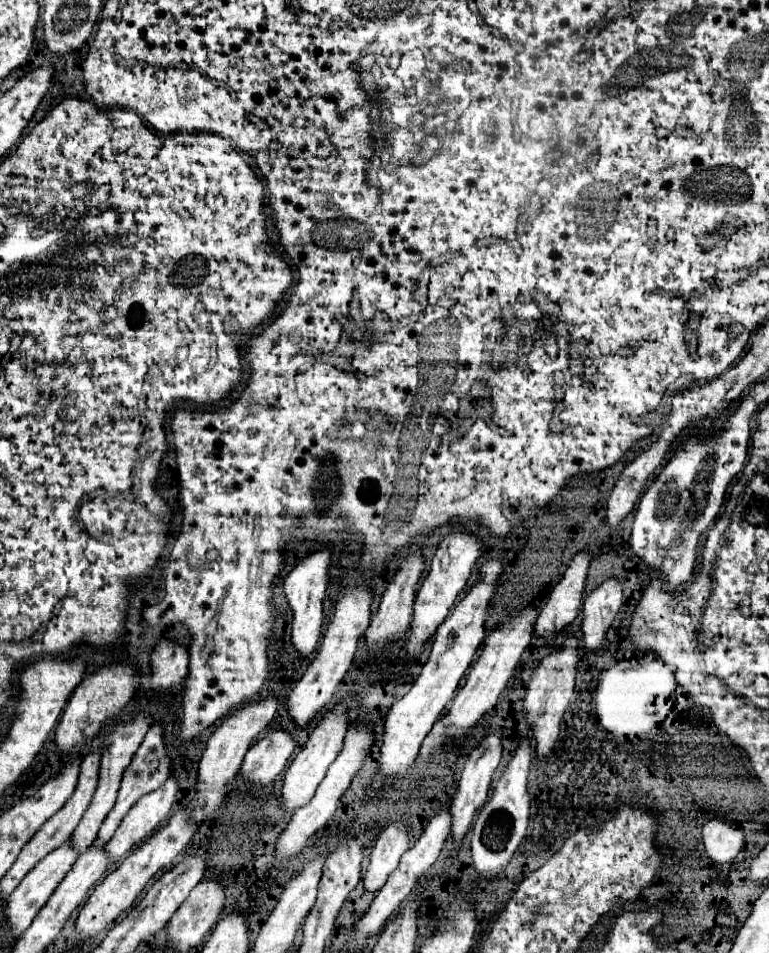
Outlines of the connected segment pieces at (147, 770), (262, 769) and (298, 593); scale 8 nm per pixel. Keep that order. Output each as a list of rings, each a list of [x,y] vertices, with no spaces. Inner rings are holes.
[[[155,723],[155,725],[151,725],[151,729],[147,731],[141,747],[137,749],[131,765],[127,767],[127,771],[125,771],[125,775],[123,775],[117,803],[115,803],[115,807],[111,809],[111,813],[107,815],[107,819],[103,821],[103,825],[101,825],[101,829],[99,829],[99,835],[97,835],[97,843],[107,843],[107,841],[113,837],[113,833],[117,831],[117,827],[119,827],[121,819],[125,817],[125,813],[131,809],[131,805],[135,805],[135,801],[137,801],[139,797],[143,797],[145,793],[151,793],[153,789],[157,789],[159,785],[163,785],[163,781],[169,777],[171,767],[173,767],[173,757],[169,755],[167,747],[165,747],[165,743],[163,743],[163,731],[165,731],[163,723]]]
[[[285,729],[267,731],[257,743],[249,747],[243,759],[241,773],[247,781],[257,781],[261,787],[267,787],[287,767],[295,751],[297,739],[289,731]]]
[[[321,547],[313,553],[309,553],[307,557],[303,557],[295,569],[285,577],[283,581],[283,593],[295,613],[293,617],[293,633],[291,633],[291,641],[295,645],[295,649],[301,655],[309,655],[319,637],[321,637],[321,625],[323,625],[323,597],[325,597],[325,589],[329,583],[329,567],[331,567],[331,559],[333,559],[333,549],[329,547]]]

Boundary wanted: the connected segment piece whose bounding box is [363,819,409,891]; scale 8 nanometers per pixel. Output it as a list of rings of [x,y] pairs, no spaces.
[[[399,819],[391,821],[383,833],[379,835],[371,857],[369,857],[369,867],[363,877],[365,891],[379,891],[389,873],[397,869],[401,855],[409,849],[409,823]]]

